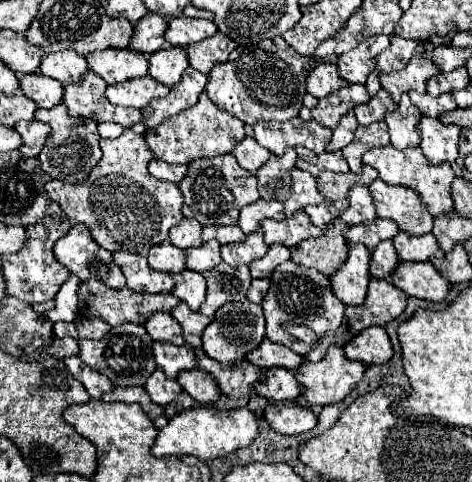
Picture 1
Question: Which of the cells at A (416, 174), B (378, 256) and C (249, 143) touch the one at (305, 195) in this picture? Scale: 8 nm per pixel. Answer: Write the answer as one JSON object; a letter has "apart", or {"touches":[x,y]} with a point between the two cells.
{"A":"apart","B":"apart","C":"apart"}

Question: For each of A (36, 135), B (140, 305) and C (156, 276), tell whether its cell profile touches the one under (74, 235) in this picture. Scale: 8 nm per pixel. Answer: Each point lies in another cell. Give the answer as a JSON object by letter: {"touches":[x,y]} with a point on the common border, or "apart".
{"A":"apart","B":{"touches":[104,283]},"C":{"touches":[120,269]}}

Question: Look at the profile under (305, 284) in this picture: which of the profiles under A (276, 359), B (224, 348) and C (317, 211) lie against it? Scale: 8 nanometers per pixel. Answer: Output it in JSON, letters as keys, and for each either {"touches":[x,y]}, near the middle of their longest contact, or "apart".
{"A":{"touches":[285,346]},"B":{"touches":[264,319]},"C":"apart"}

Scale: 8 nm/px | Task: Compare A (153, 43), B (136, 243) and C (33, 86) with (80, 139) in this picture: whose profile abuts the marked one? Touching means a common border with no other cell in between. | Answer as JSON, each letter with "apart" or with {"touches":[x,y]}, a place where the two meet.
{"A":"apart","B":{"touches":[88,173]},"C":{"touches":[49,108]}}

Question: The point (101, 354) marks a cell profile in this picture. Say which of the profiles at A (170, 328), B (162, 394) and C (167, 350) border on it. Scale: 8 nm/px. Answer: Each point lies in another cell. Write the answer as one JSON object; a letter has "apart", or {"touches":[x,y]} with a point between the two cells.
{"A":{"touches":[147,332]},"B":{"touches":[150,375]},"C":{"touches":[153,354]}}

